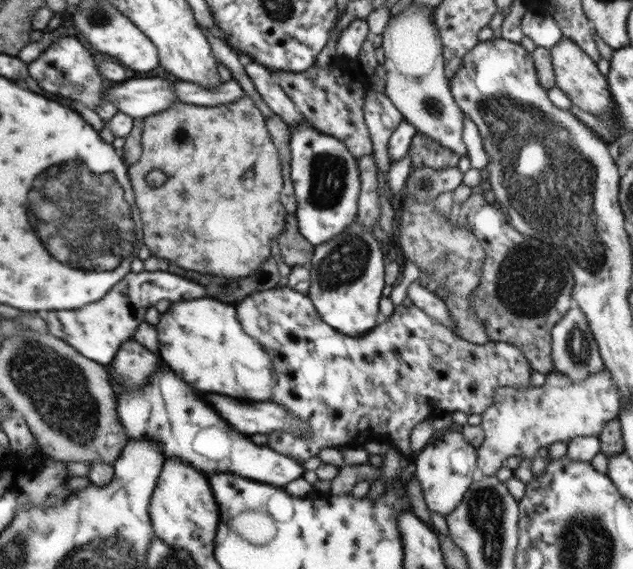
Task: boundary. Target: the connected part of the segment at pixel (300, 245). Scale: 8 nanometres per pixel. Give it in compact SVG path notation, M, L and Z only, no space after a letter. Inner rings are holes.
M288 213L285 219L285 228L277 237L282 261L286 265L308 265L311 261L315 246L300 233L294 213Z

